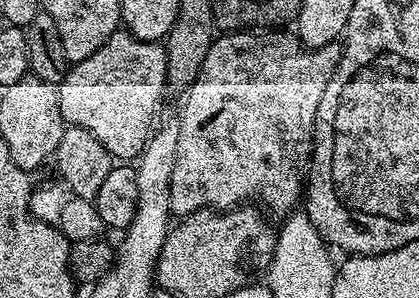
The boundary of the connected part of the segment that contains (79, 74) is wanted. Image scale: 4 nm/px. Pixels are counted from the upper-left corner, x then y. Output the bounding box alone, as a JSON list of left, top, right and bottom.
[57,31,169,162]

